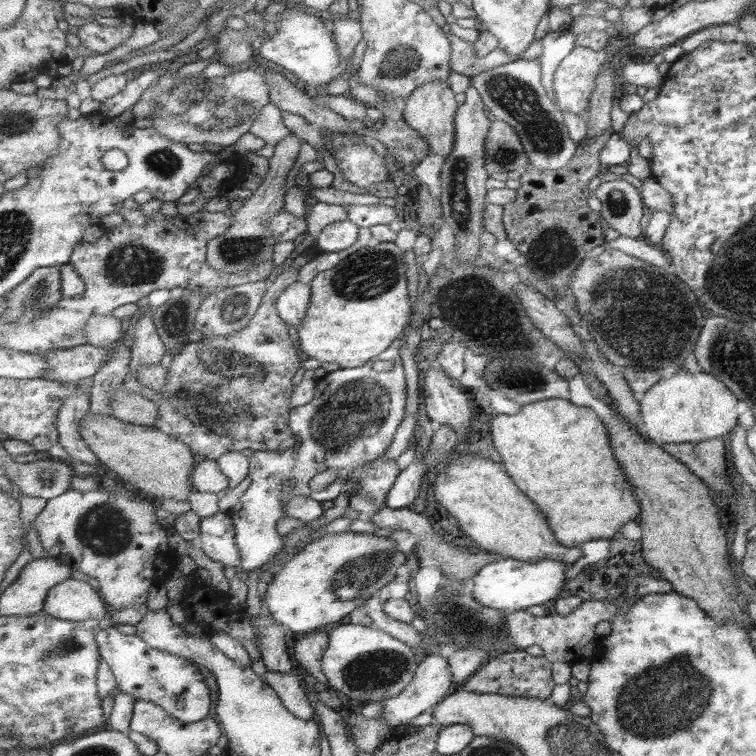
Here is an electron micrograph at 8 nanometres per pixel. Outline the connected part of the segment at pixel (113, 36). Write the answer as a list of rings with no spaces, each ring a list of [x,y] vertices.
[[[89,20],[80,26],[76,36],[80,39],[80,43],[91,51],[91,55],[105,54],[123,44],[125,40],[129,40],[133,34],[133,27],[124,22],[112,27]]]

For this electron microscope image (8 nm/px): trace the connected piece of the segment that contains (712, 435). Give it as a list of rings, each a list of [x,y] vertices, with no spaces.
[[[681,370],[644,394],[640,402],[643,433],[652,442],[676,445],[726,438],[738,426],[737,399],[734,391],[713,374],[691,374]]]

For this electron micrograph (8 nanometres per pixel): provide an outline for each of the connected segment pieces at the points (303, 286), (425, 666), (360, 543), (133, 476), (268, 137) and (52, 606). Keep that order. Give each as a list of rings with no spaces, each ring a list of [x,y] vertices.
[[[297,281],[289,287],[278,300],[279,315],[289,325],[298,329],[307,317],[311,305],[312,283]]]
[[[438,653],[427,655],[417,667],[409,686],[401,694],[382,701],[383,716],[381,719],[385,720],[389,728],[396,731],[402,726],[411,725],[415,718],[429,709],[434,709],[451,692],[454,692],[454,675],[451,674],[451,664],[448,658],[442,658]]]
[[[352,531],[309,542],[275,573],[267,590],[261,593],[262,609],[285,626],[292,637],[321,630],[327,624],[339,624],[389,581],[397,580],[407,558],[395,549],[396,544],[389,537]]]
[[[89,413],[86,420],[82,420],[81,436],[89,444],[89,448],[101,459],[103,465],[107,466],[112,473],[118,477],[121,483],[130,485],[132,488],[151,494],[157,502],[173,498],[187,502],[187,497],[195,492],[193,486],[193,471],[195,465],[199,464],[195,460],[195,452],[191,450],[187,443],[151,426],[141,426],[129,422],[123,422],[113,416]]]
[[[271,102],[263,107],[258,120],[251,125],[250,132],[274,148],[287,136],[291,136],[291,129],[283,120],[283,111]]]
[[[71,577],[50,590],[44,611],[55,618],[86,622],[103,620],[109,608],[91,584]]]

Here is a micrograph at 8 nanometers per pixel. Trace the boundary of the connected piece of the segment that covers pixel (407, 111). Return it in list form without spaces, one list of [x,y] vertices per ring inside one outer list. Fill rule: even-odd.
[[[433,80],[423,86],[415,88],[415,92],[405,98],[401,109],[404,118],[415,127],[419,134],[425,136],[430,150],[447,159],[453,154],[456,142],[455,117],[459,110],[459,102],[455,100],[455,92],[451,90],[448,82]]]

